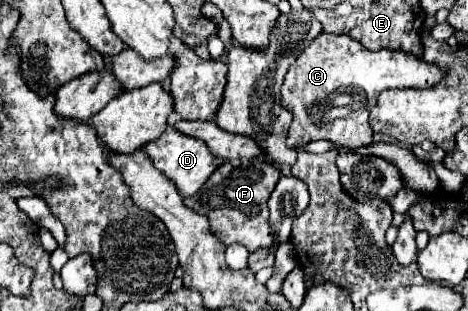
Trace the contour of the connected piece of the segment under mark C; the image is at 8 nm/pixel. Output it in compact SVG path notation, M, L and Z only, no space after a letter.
M321 33L293 63L281 87L281 107L293 113L287 145L307 145L315 139L339 141L345 147L373 143L373 129L367 123L369 111L383 89L431 87L441 81L439 67L425 63L421 57L401 51L365 51L361 43L347 35Z

